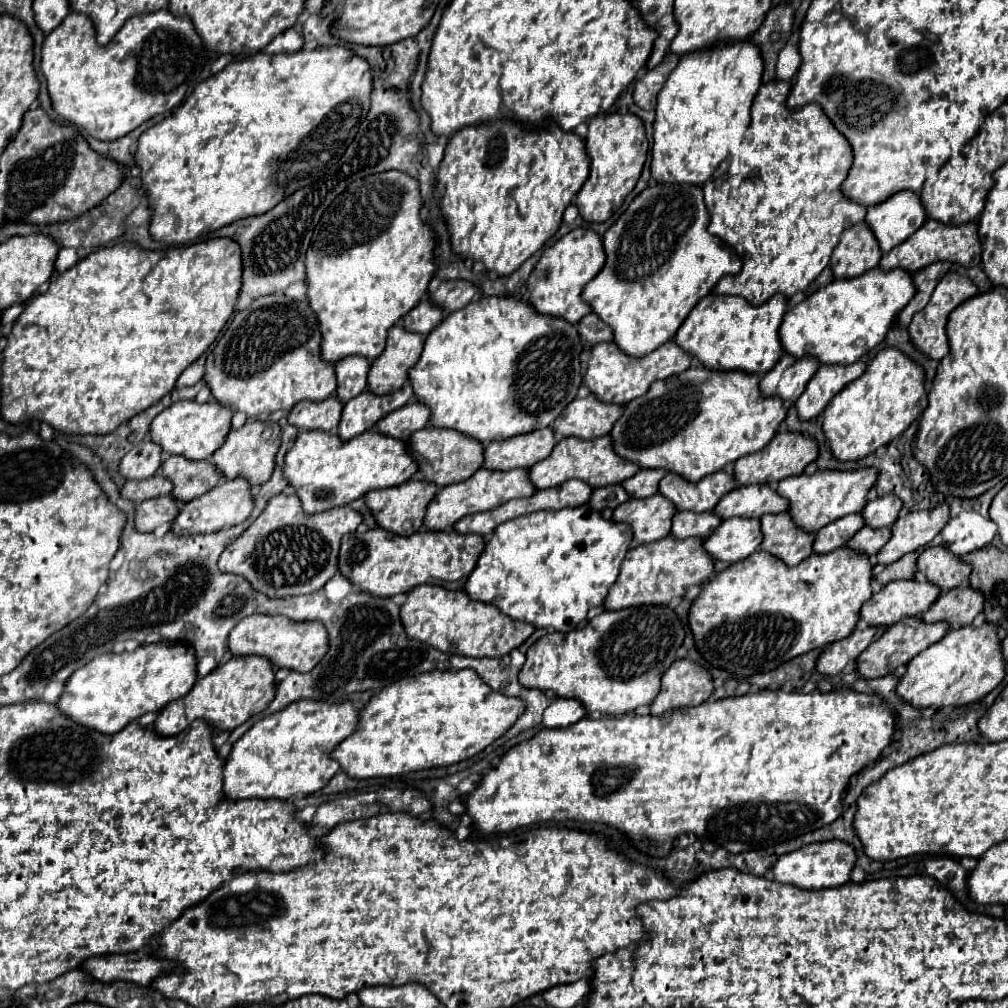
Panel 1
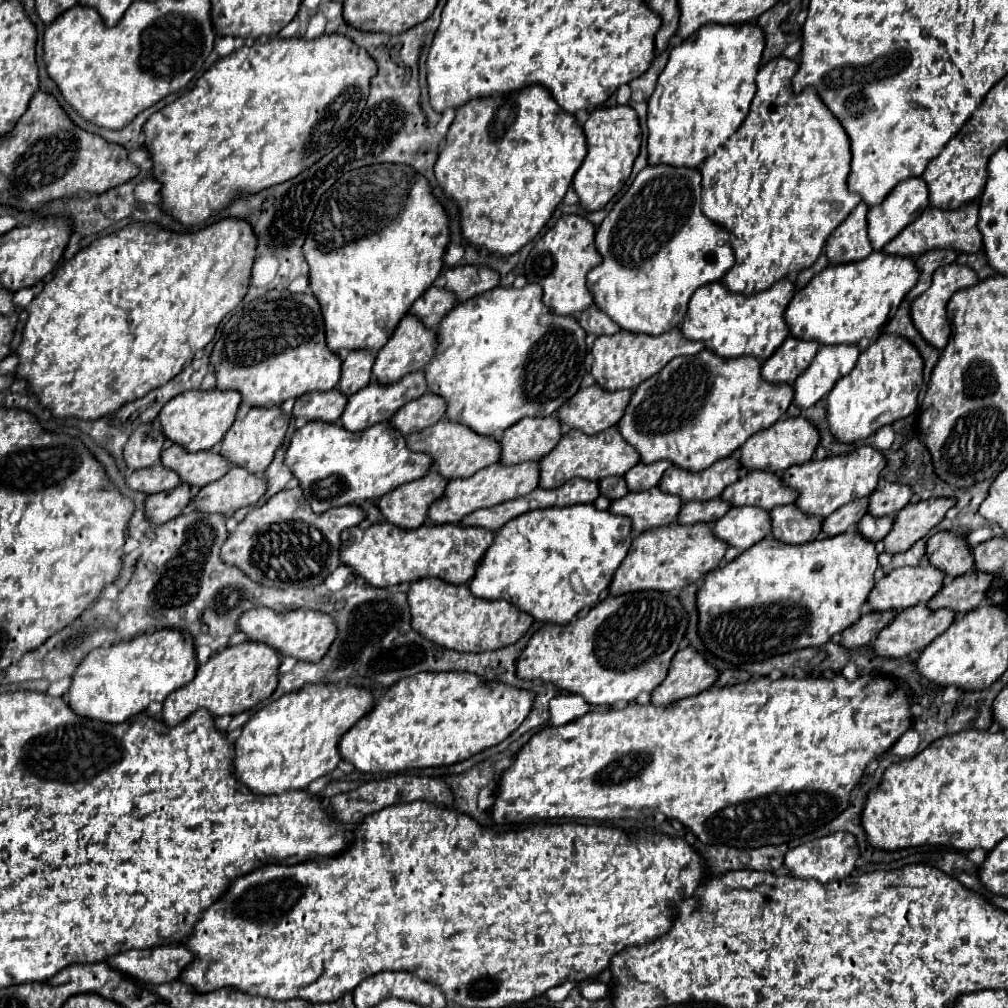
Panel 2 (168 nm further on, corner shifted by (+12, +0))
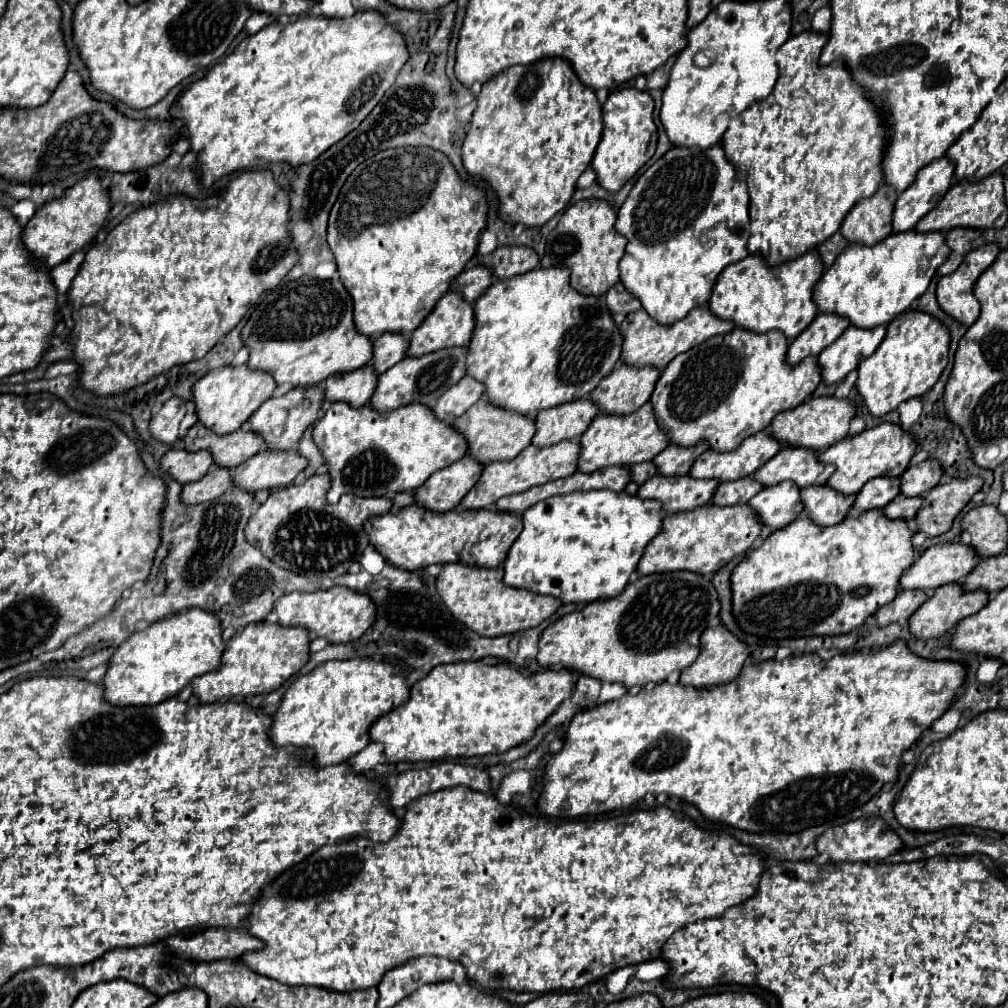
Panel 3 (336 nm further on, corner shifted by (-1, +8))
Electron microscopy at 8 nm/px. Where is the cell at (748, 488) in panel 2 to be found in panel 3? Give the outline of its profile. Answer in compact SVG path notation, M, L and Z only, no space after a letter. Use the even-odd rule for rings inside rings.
M783 447L753 475L765 487L777 485L785 479L795 481L801 489L809 485L825 485L835 471L833 465L823 465L819 453L803 447Z

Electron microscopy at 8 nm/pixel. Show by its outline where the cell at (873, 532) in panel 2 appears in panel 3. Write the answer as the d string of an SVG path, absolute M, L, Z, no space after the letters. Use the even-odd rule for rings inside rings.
M897 495L883 511L889 519L913 519L923 505L923 497L907 497L907 495Z

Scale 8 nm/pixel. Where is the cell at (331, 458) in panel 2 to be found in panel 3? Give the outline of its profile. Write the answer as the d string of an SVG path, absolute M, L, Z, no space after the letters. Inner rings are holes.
M337 401L325 413L321 421L313 425L313 439L321 449L325 463L329 465L331 489L327 493L329 503L337 503L343 493L353 493L359 497L387 497L393 499L401 491L415 491L421 487L435 471L459 461L467 455L467 439L451 423L439 421L429 405L403 405L395 413L375 413L371 405L351 407L345 401Z

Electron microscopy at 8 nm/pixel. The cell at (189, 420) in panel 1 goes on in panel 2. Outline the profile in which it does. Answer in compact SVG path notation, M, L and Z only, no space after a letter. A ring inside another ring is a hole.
M186 391L170 399L162 411L158 413L158 421L162 425L162 433L166 433L168 441L176 445L184 445L186 451L204 451L212 449L222 441L224 433L234 423L236 411L240 405L240 395L234 391Z

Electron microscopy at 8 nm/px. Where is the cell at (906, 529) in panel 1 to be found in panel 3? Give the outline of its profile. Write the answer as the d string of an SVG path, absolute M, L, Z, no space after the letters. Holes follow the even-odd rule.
M981 477L951 479L947 483L933 487L923 501L929 505L919 509L917 513L919 531L925 531L931 537L947 533L953 525L953 519L981 487L983 487Z

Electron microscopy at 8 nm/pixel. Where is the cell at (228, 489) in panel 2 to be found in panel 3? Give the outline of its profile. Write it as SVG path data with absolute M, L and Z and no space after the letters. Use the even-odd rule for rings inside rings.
M263 449L235 469L233 483L235 487L243 487L247 491L285 487L293 483L307 463L309 461L297 451Z

